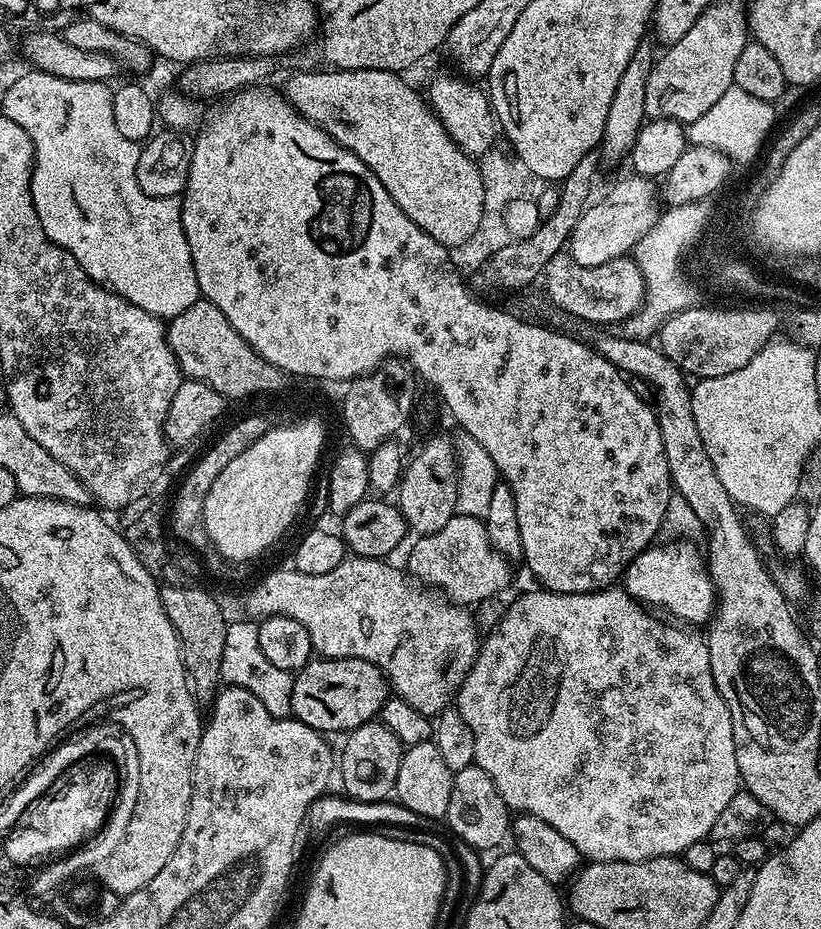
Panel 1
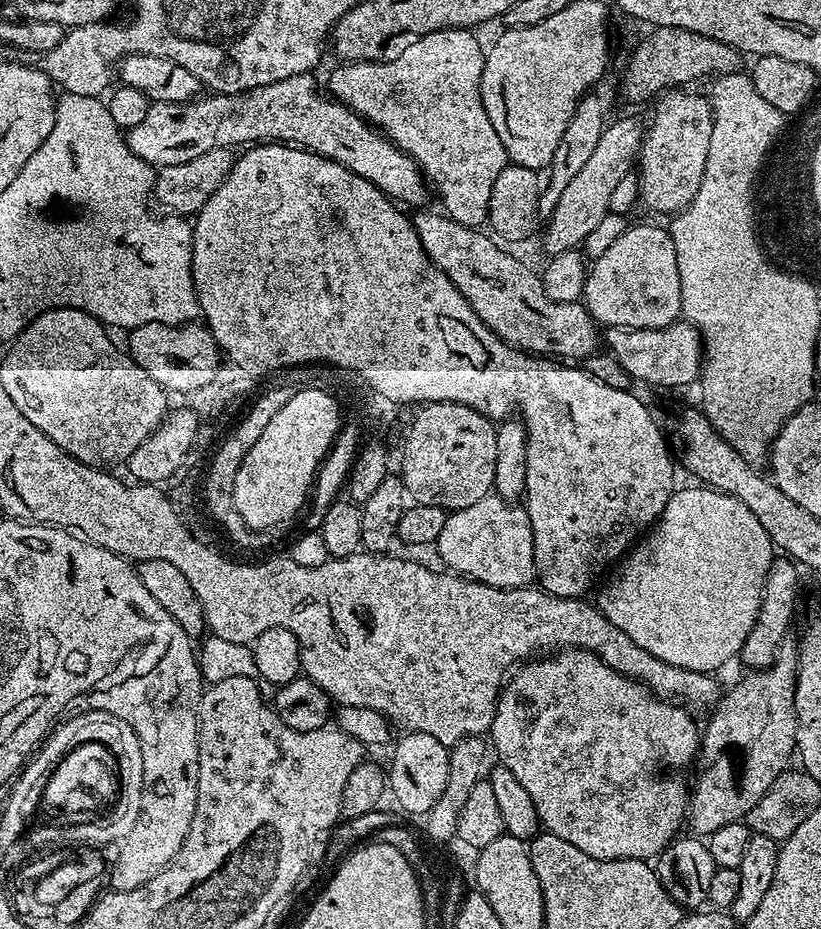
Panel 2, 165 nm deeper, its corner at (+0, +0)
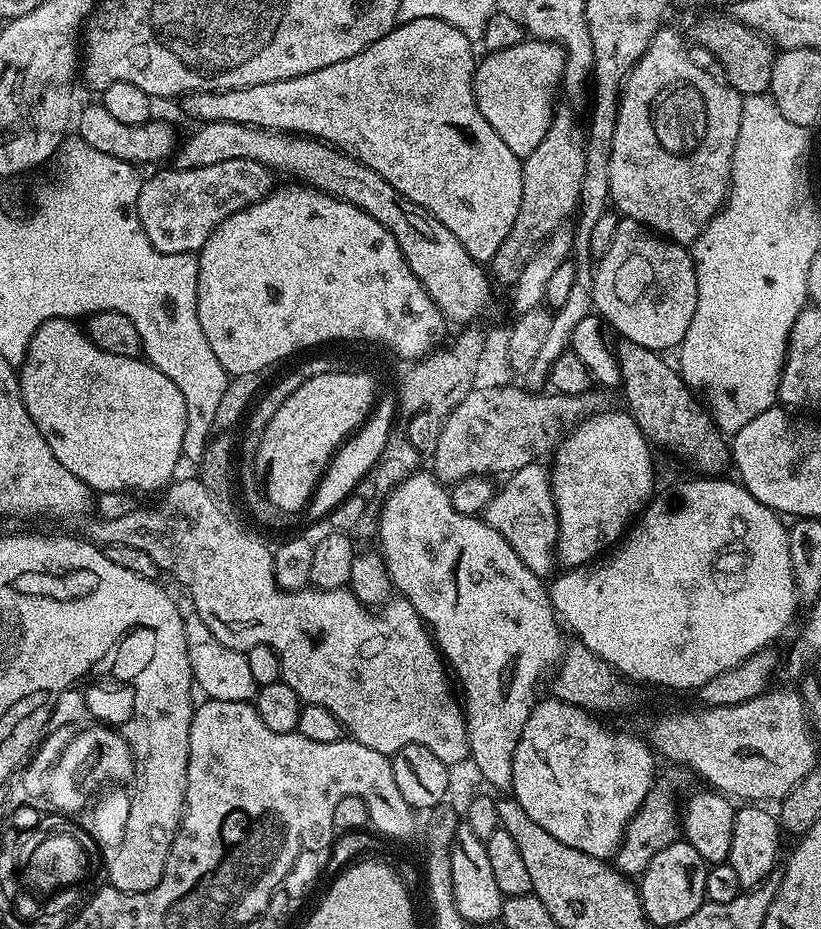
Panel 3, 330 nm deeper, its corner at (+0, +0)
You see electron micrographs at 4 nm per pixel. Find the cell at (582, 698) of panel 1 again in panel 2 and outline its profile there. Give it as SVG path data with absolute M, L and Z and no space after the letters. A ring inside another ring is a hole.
M565 648L555 654L532 658L521 663L507 677L506 683L501 687L500 697L496 700L496 713L490 729L490 744L493 749L496 747L496 752L500 755L499 763L508 768L510 774L514 774L518 782L522 782L526 794L530 794L536 807L536 815L540 817L541 825L547 831L558 834L558 838L570 842L570 846L578 846L578 850L582 850L582 854L590 854L590 858L651 861L659 857L660 853L681 835L686 824L690 788L687 783L684 785L682 781L676 780L675 772L688 767L691 769L698 756L698 745L702 736L698 728L696 732L696 724L692 721L691 714L693 715L687 707L661 700L637 680L632 680L621 672L615 672L610 666L603 664L596 653L586 652L582 648Z

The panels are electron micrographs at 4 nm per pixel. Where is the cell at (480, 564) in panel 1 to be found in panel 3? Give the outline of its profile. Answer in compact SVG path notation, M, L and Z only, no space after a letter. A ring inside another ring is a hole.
M537 462L522 466L518 471L511 473L508 480L492 497L487 508L482 513L485 520L510 546L514 546L514 554L530 566L532 573L538 577L547 577L552 567L557 567L556 539L558 538L558 514L556 503L552 497L552 477L547 467Z

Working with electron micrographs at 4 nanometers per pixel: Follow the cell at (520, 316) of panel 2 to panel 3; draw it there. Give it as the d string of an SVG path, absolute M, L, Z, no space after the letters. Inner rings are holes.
M238 122L201 123L197 128L200 129L185 144L183 141L177 147L174 153L175 167L194 170L202 166L214 166L218 162L256 160L272 169L273 173L290 172L294 175L291 177L334 195L339 200L350 202L370 214L370 218L382 222L382 226L394 234L410 270L414 270L418 282L422 282L426 294L430 294L445 321L457 320L457 325L467 325L475 321L472 320L475 316L482 315L484 307L491 302L493 281L485 265L470 258L462 242L458 242L458 238L454 238L454 234L450 234L450 230L446 230L446 226L442 226L434 214L398 194L398 190L394 190L394 186L390 186L382 174L370 170L370 166L358 162L353 156L345 156L339 148L323 140L299 134L254 128L250 124Z

